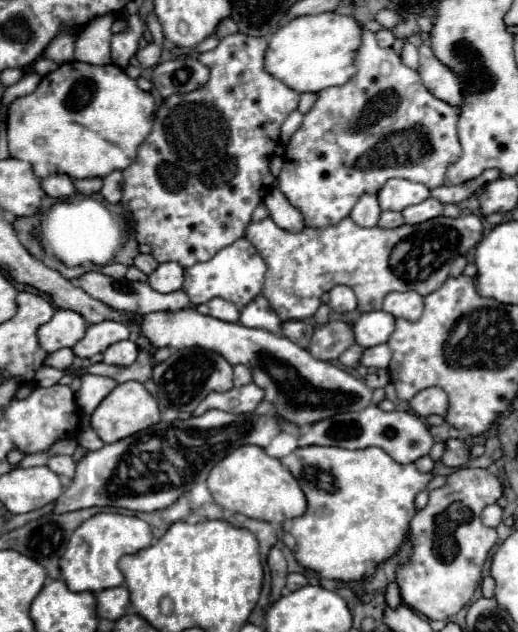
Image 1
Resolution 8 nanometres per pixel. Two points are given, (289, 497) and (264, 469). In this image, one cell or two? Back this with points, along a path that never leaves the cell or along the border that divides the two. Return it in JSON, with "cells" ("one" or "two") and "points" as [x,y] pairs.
{"cells":"one","points":[[282,497]]}

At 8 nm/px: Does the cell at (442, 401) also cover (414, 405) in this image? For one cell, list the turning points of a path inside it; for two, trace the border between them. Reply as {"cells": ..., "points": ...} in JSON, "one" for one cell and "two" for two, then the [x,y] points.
{"cells":"one","points":[[429,406]]}

